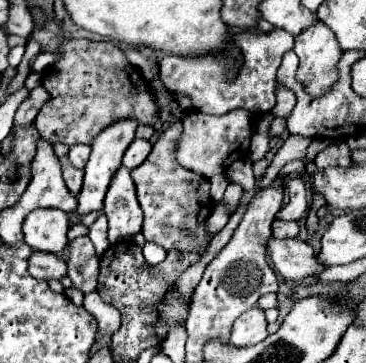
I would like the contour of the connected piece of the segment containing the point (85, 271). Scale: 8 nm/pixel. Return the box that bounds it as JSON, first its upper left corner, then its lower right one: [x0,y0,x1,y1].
[67,237,99,293]

